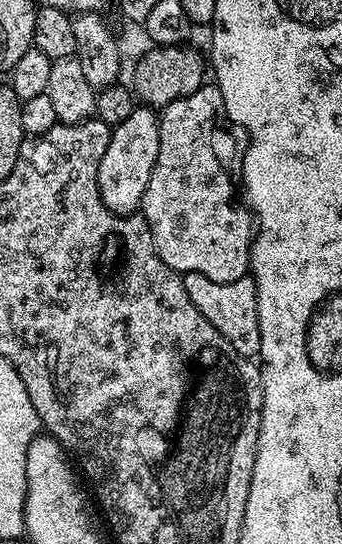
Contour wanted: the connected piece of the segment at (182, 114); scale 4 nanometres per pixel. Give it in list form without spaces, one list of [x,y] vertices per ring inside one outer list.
[[[203,84],[195,92],[191,92],[187,96],[183,96],[179,100],[175,100],[171,104],[167,104],[159,114],[161,127],[159,128],[159,156],[155,156],[155,168],[151,168],[151,180],[147,184],[147,188],[141,197],[141,205],[139,213],[142,218],[147,220],[147,224],[151,228],[151,236],[155,248],[159,252],[159,256],[163,260],[163,264],[167,264],[172,270],[180,272],[182,275],[191,272],[199,272],[203,276],[211,276],[211,280],[219,280],[220,282],[234,282],[240,278],[246,277],[250,273],[249,254],[253,250],[253,236],[255,233],[255,219],[252,213],[247,212],[244,205],[237,206],[237,202],[233,199],[233,182],[235,186],[235,178],[229,175],[227,167],[221,163],[221,158],[217,155],[217,150],[213,147],[213,141],[221,134],[221,129],[227,126],[225,119],[225,105],[223,104],[223,92],[216,84]]]

